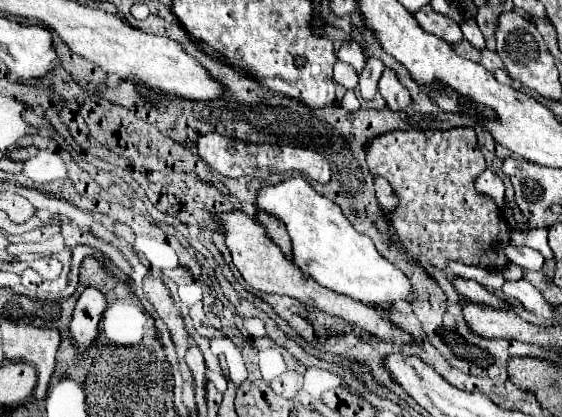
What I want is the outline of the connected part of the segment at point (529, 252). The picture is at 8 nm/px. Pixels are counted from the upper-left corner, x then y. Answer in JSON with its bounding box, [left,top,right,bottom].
[506,246,544,270]

